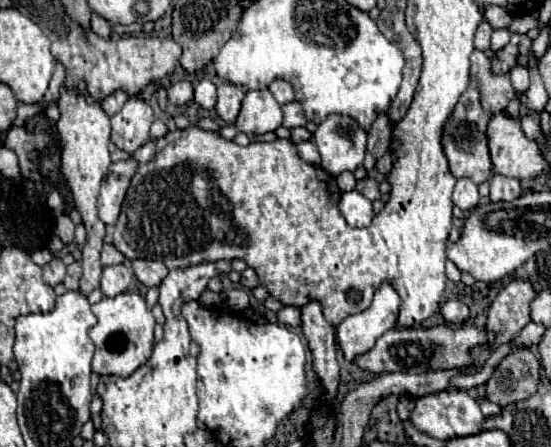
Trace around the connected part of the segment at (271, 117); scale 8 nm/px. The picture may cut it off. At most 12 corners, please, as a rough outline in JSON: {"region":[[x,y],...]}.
{"region":[[269,89],[247,91],[237,123],[219,129],[263,135],[283,121],[281,105]]}

